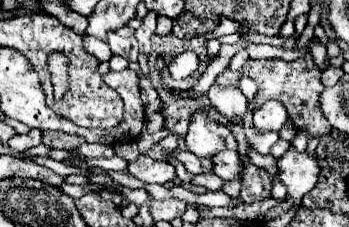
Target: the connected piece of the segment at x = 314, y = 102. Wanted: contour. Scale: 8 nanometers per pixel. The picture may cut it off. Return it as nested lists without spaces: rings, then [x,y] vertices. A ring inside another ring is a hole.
[[[304,56],[294,62],[286,60],[248,60],[240,72],[230,72],[224,70],[218,78],[216,84],[220,86],[236,86],[236,80],[240,74],[250,76],[252,80],[258,82],[258,96],[254,100],[254,108],[260,108],[262,102],[266,100],[280,100],[288,108],[290,120],[296,124],[296,128],[306,128],[310,132],[310,138],[316,134],[328,134],[332,126],[324,118],[320,110],[320,94],[324,90],[324,84],[320,82],[320,70],[316,70],[316,64],[310,56]]]

